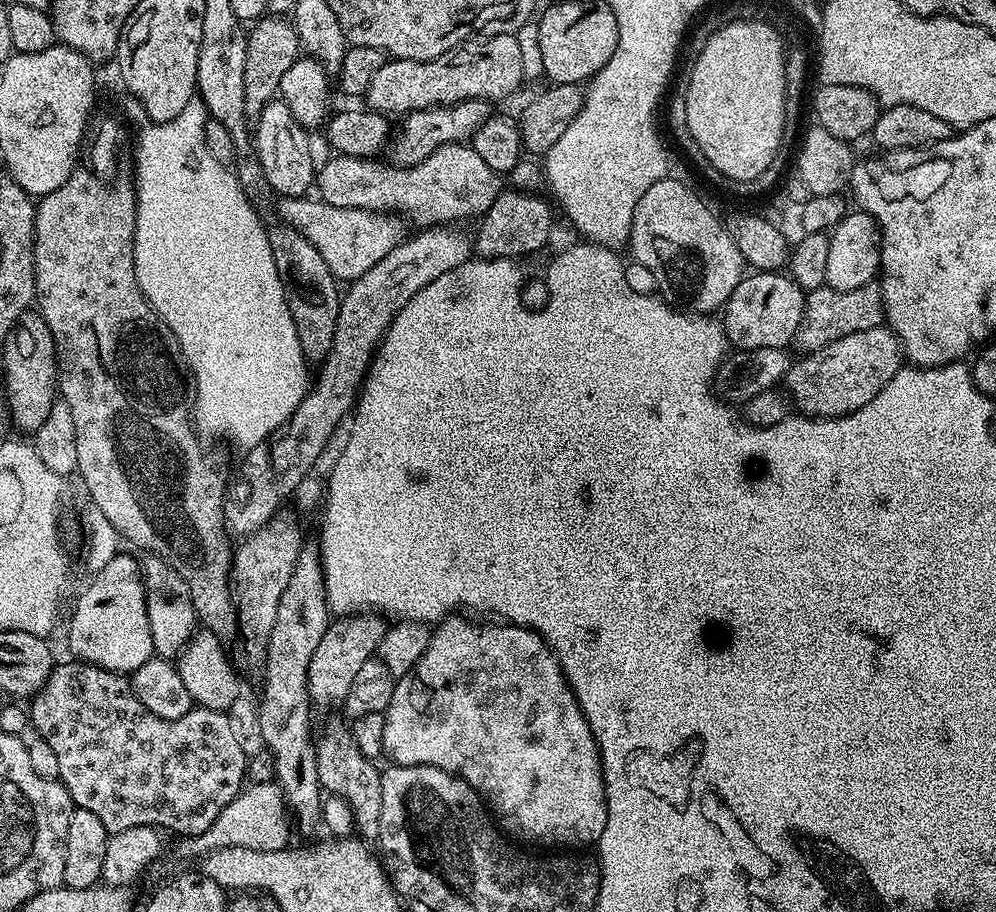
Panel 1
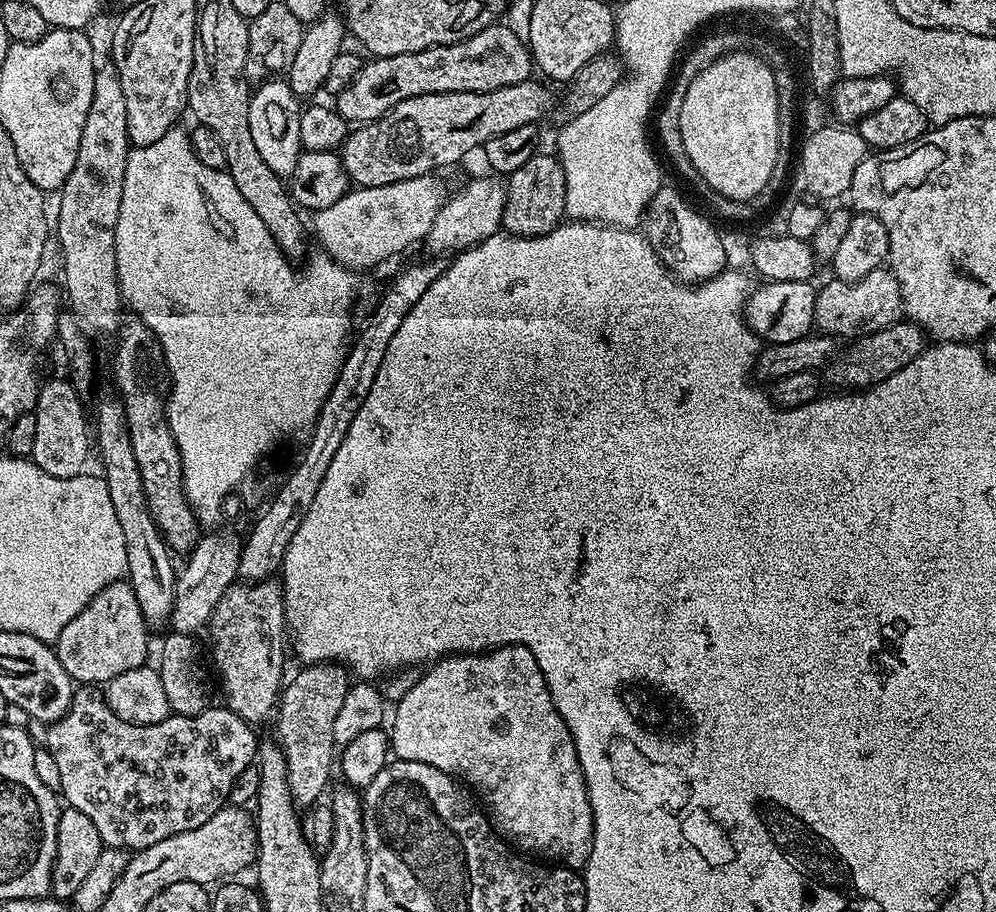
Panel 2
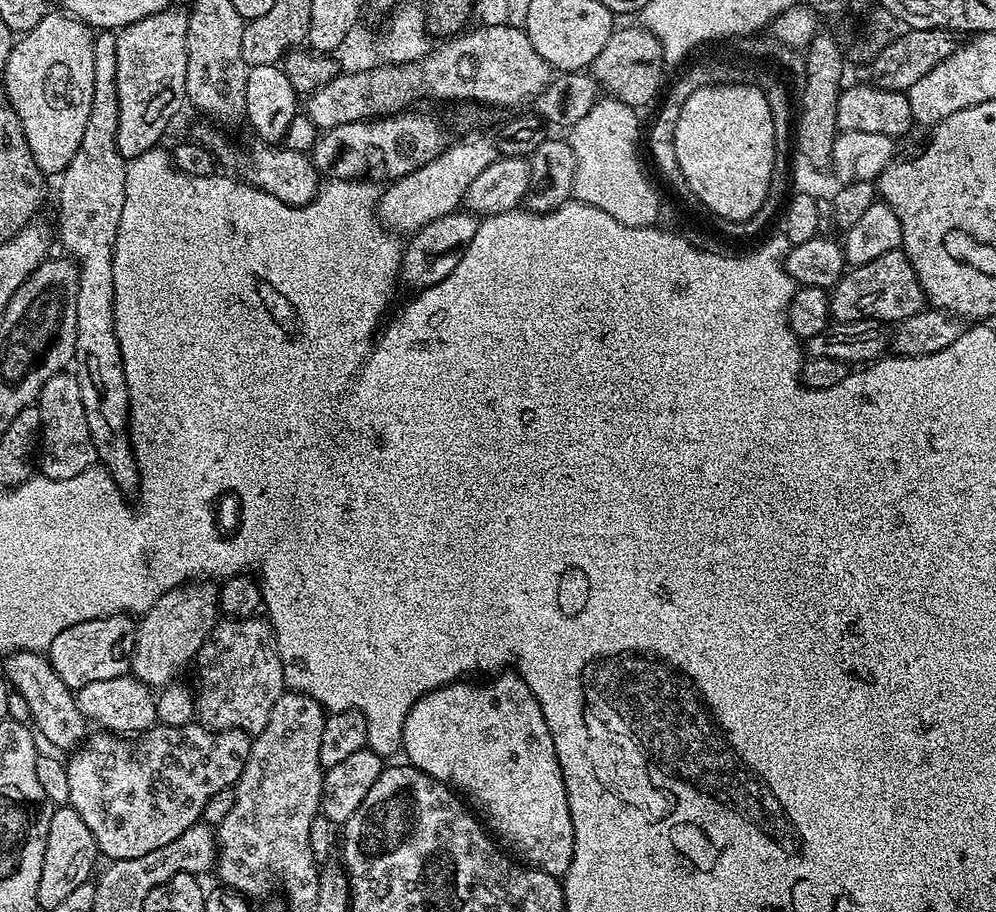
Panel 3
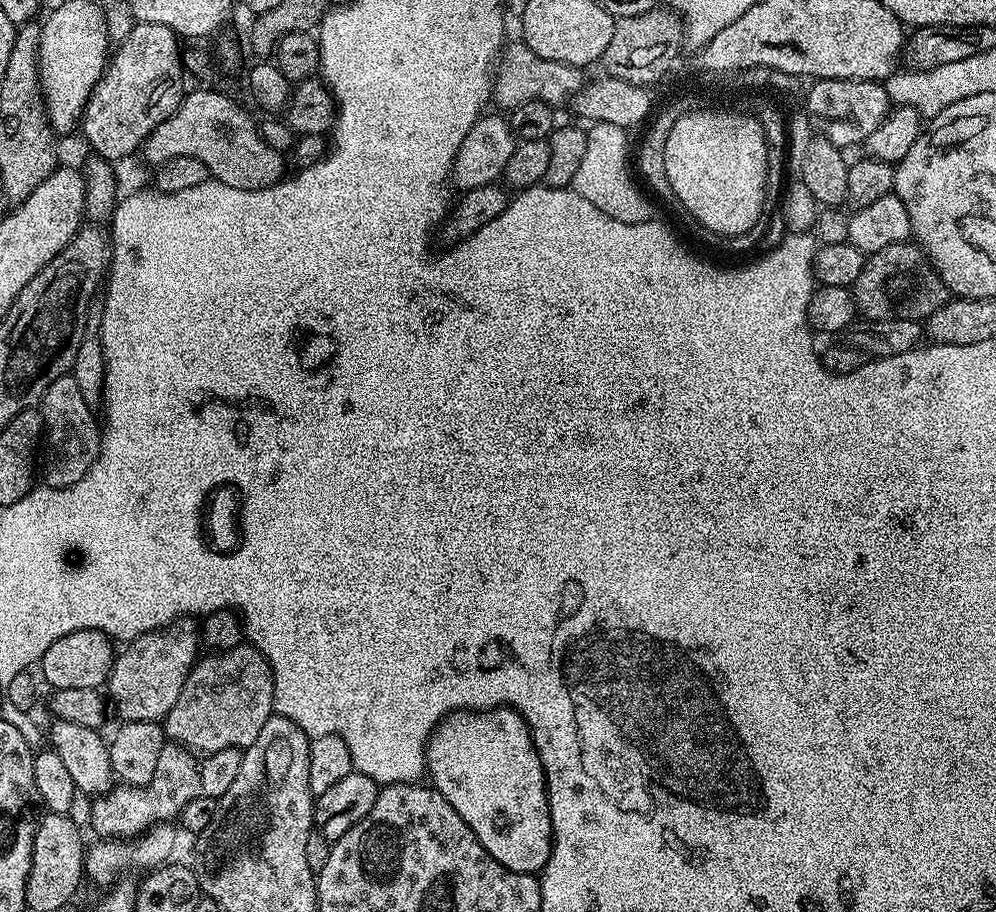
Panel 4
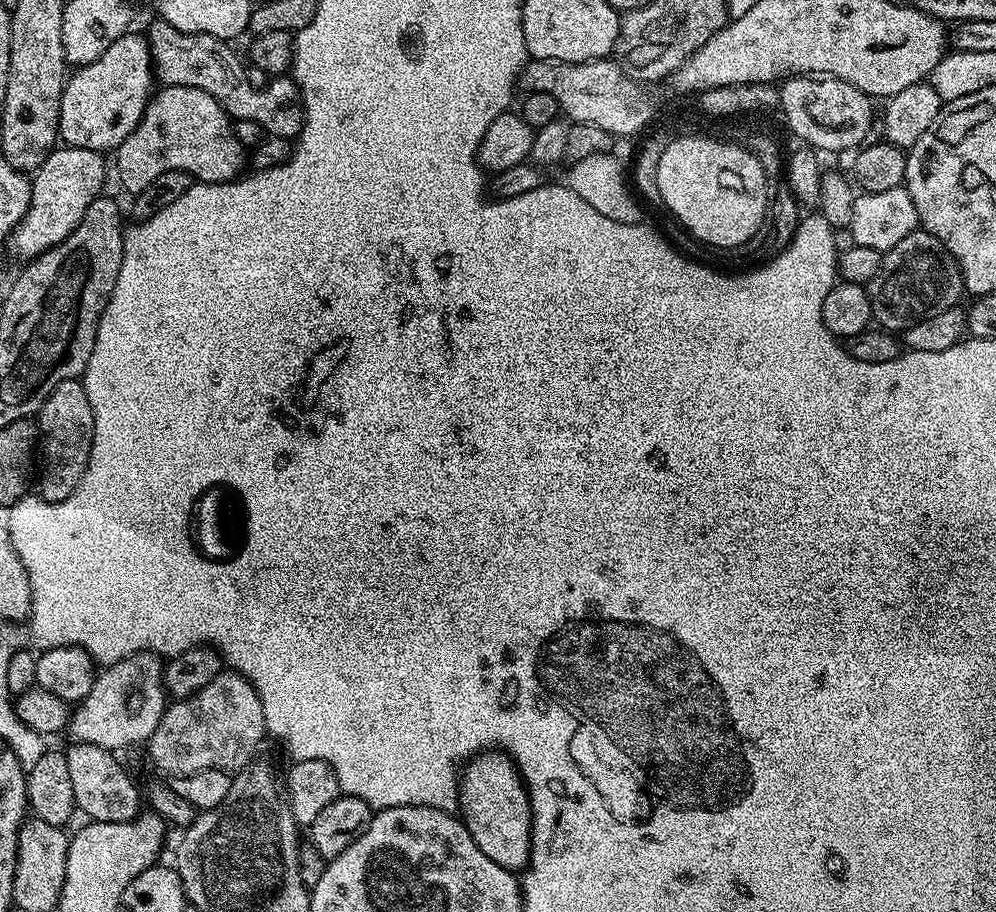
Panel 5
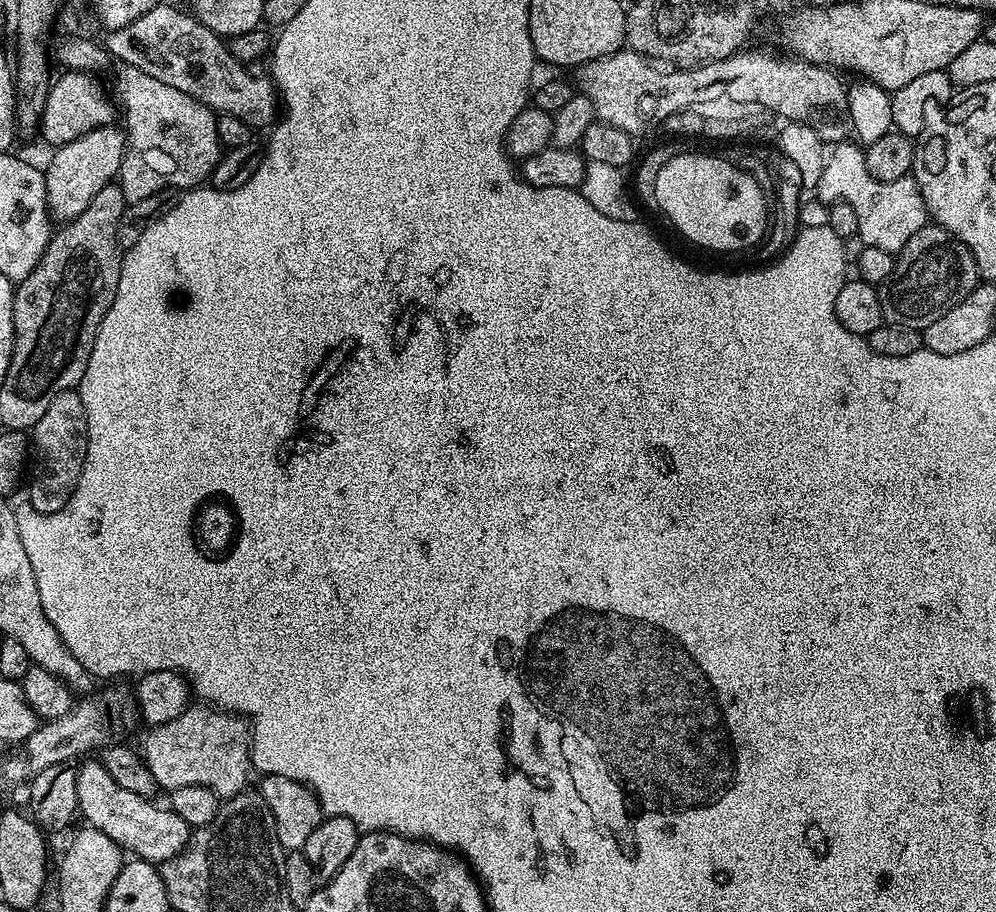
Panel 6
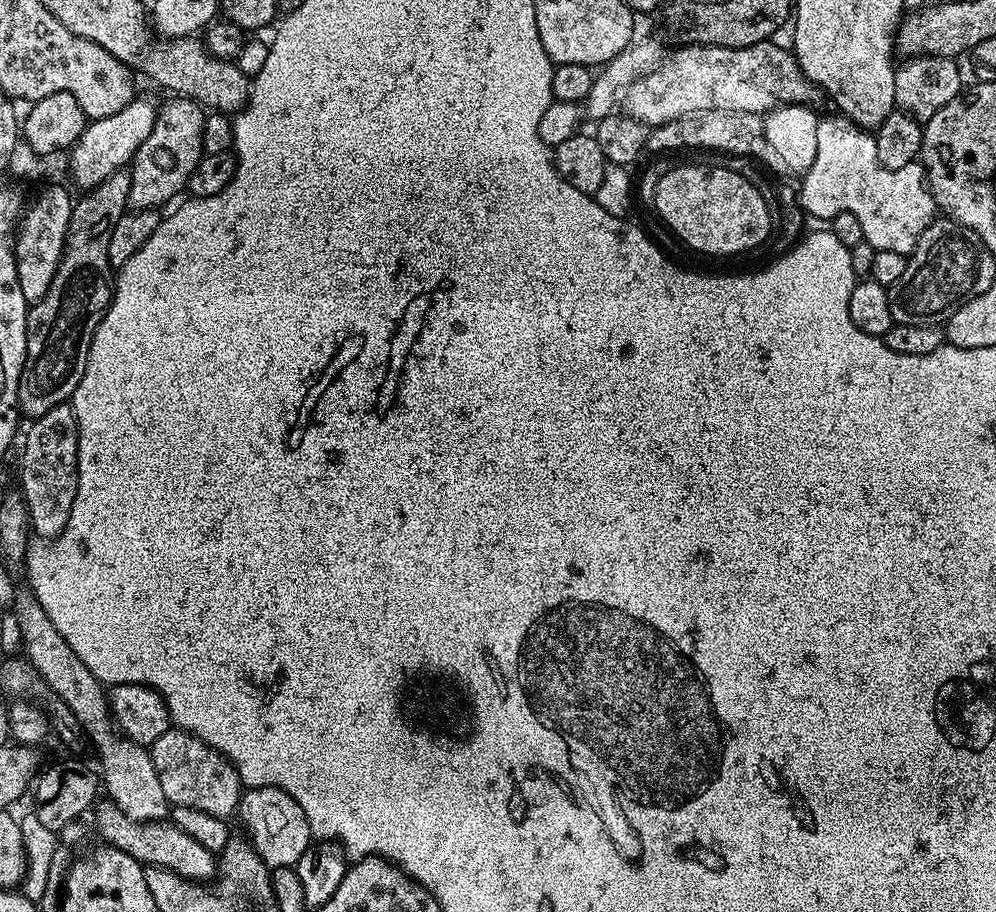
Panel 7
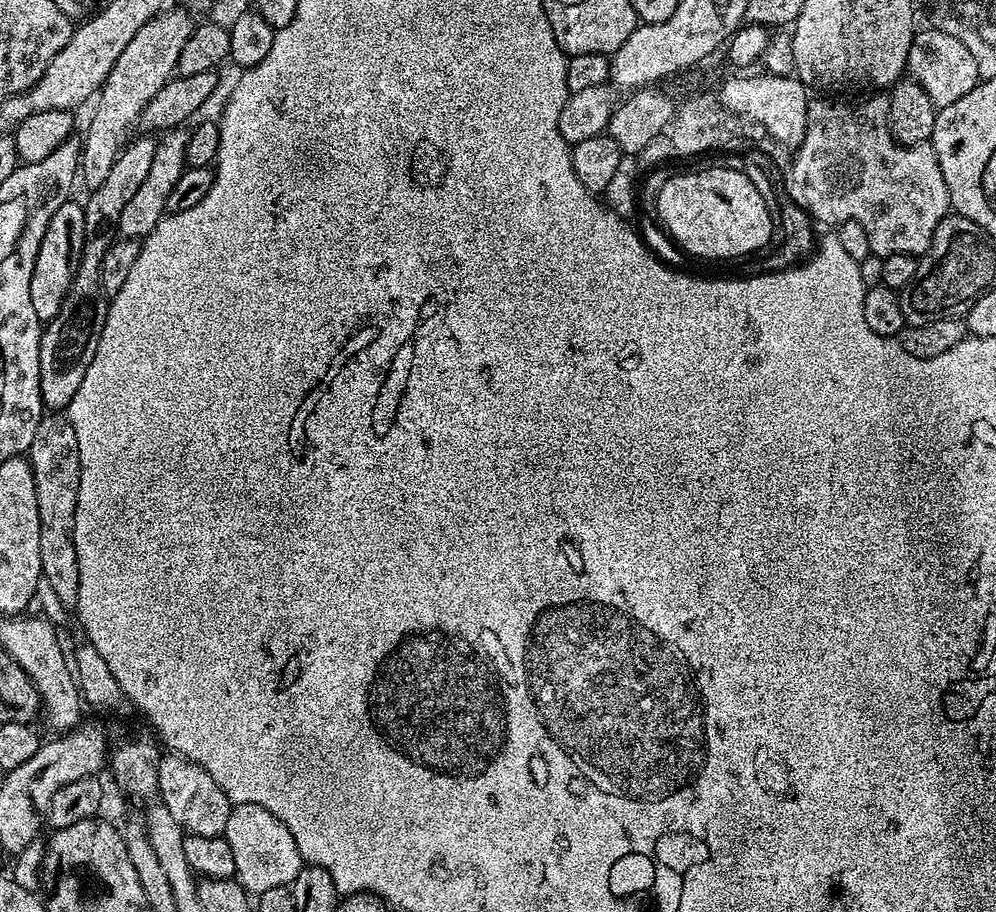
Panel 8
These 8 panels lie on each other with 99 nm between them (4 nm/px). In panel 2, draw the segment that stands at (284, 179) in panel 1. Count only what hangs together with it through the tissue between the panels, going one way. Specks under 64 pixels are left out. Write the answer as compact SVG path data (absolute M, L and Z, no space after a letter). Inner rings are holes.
M269 78L259 85L260 88L248 97L250 110L250 134L254 137L254 146L258 146L258 154L262 154L266 166L274 170L281 178L290 178L298 166L301 154L300 146L300 113L301 101L294 94L287 79Z

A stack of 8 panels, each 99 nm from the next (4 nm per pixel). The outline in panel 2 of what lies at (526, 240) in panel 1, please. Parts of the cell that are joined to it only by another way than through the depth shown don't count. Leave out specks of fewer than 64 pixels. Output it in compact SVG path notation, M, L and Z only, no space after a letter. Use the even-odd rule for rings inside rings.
M537 154L506 180L503 231L509 236L545 236L565 219L566 174L555 155Z

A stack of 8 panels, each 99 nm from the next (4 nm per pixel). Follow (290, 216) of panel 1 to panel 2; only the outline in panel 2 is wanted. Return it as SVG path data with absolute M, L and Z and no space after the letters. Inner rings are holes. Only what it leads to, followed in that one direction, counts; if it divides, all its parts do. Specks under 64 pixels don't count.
M429 174L384 186L353 187L334 206L315 213L310 224L316 227L319 247L339 264L353 270L372 268L391 256L425 239L435 215L446 200L444 188Z

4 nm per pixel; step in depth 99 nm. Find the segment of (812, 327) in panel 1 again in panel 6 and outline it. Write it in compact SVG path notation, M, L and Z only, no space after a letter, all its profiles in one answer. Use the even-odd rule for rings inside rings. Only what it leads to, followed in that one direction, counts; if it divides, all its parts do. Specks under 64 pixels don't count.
M935 222L918 230L895 257L894 270L879 289L882 314L889 324L923 330L934 318L942 318L957 300L966 298L976 289L978 273L971 250L957 243L951 232Z

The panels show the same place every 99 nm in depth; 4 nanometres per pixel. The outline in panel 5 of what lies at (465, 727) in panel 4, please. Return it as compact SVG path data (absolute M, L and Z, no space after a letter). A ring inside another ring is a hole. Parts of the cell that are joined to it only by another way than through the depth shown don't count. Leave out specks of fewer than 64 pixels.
M481 750L463 765L458 780L458 812L478 850L482 850L490 862L498 862L498 866L509 870L520 870L527 865L532 853L532 807L528 801L527 787L520 778L520 769L507 752Z

